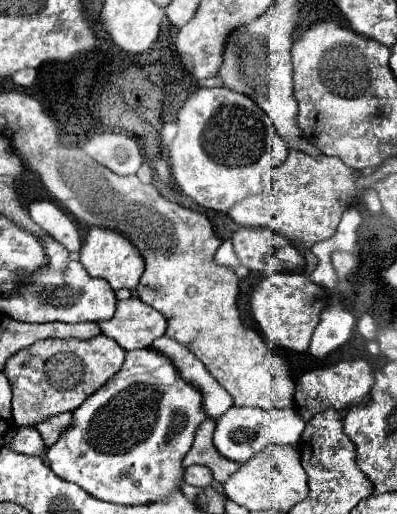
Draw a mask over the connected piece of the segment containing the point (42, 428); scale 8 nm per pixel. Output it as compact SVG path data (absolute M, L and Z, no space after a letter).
M65 412L61 416L53 416L53 418L35 426L41 432L47 446L53 446L61 438L61 434L71 426L71 416L73 416L71 412Z

